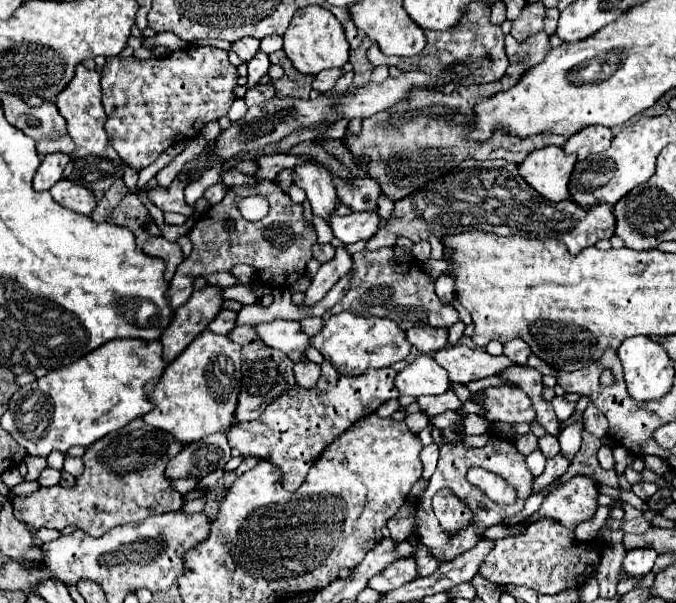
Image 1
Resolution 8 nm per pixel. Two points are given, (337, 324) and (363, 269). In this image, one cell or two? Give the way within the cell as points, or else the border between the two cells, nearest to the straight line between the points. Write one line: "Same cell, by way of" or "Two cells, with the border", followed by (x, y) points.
Two cells, with the border (332, 315), (350, 312), (362, 317), (390, 318), (405, 330)

